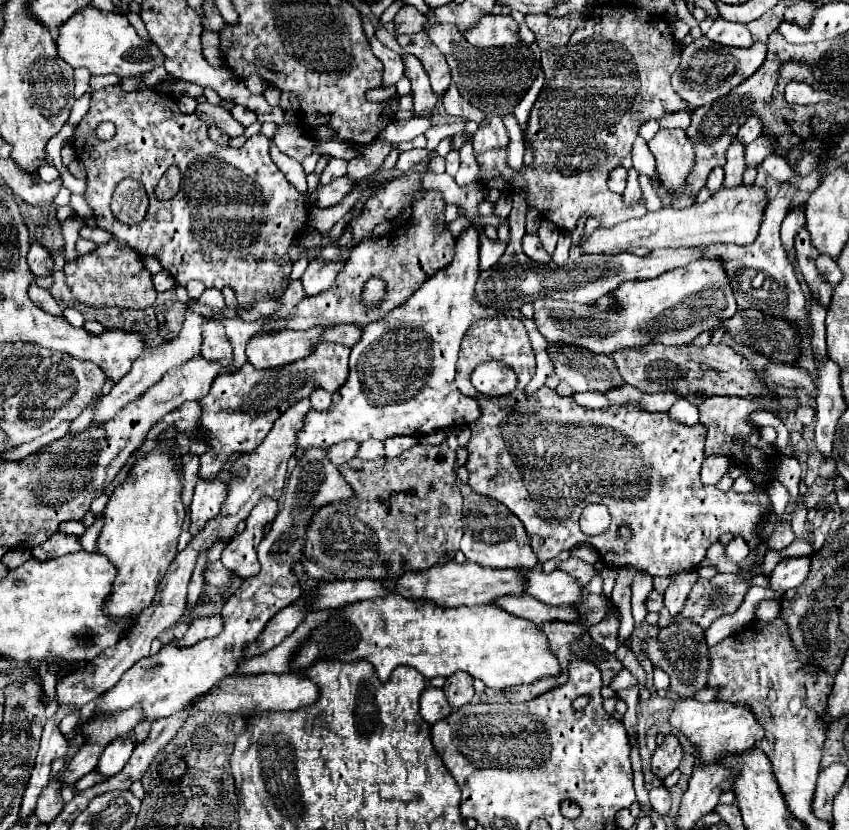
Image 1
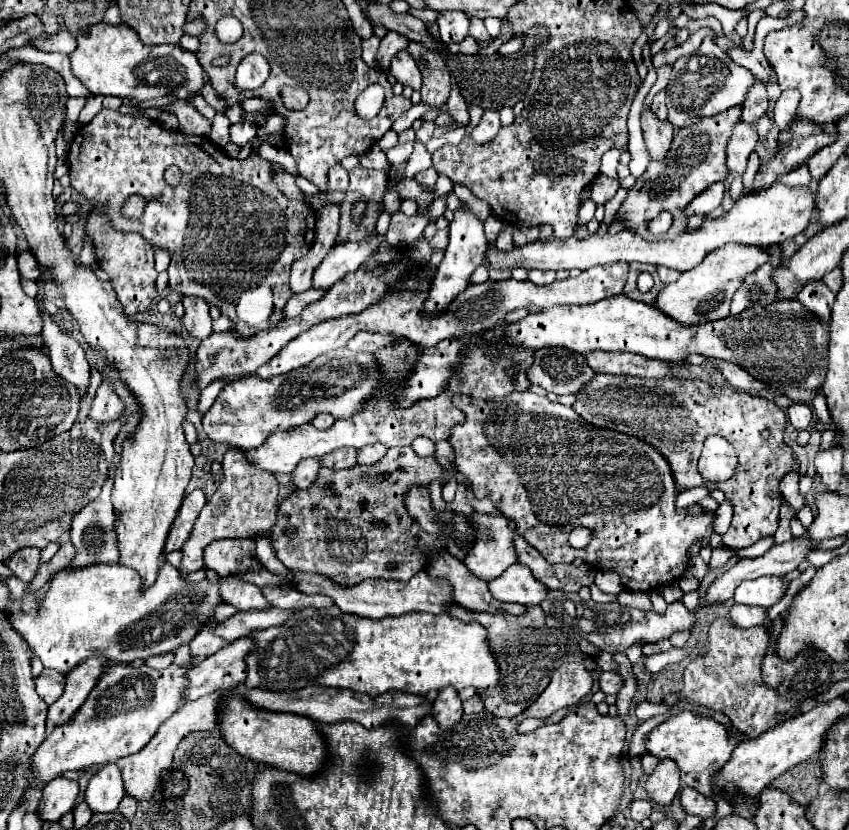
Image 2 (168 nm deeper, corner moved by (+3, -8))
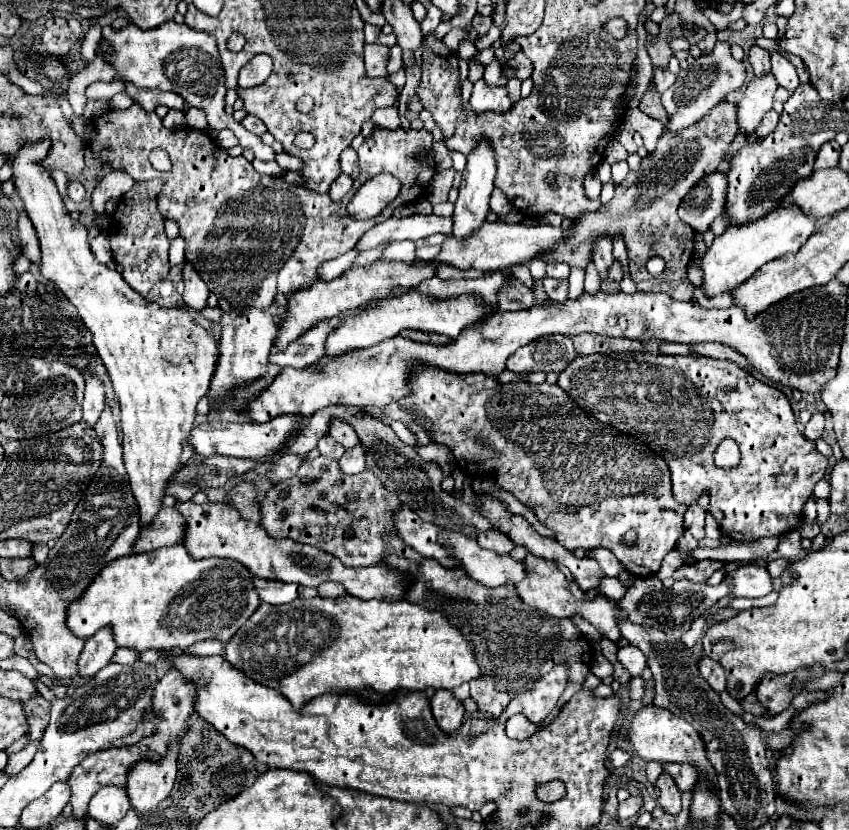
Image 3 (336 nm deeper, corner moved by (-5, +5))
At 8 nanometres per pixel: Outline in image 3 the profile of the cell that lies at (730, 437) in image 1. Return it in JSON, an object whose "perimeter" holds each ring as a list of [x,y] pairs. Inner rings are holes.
{"perimeter":[[[645,351],[595,353],[575,357],[557,375],[557,385],[597,421],[641,439],[659,453],[669,465],[673,497],[677,503],[691,505],[707,493],[711,503],[725,515],[721,521],[723,535],[737,543],[785,535],[801,527],[803,507],[813,495],[815,483],[825,477],[829,465],[815,449],[815,443],[805,439],[799,431],[789,399],[779,389],[761,383],[731,361],[703,355],[655,355]],[[727,437],[739,445],[741,461],[735,467],[723,469],[713,463],[713,453]]]}

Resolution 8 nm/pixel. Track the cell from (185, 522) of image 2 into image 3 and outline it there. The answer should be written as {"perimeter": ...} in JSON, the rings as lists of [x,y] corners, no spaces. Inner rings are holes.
{"perimeter":[[[175,507],[161,509],[149,525],[145,525],[133,543],[133,553],[155,551],[169,545],[179,545],[185,535],[185,519]]]}

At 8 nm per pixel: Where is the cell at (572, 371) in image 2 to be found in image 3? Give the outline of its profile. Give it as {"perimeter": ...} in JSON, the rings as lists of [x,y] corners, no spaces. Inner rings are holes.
{"perimeter":[[[545,335],[517,349],[507,359],[507,369],[513,373],[529,373],[529,371],[559,373],[573,359],[575,359],[575,349],[569,337]]]}

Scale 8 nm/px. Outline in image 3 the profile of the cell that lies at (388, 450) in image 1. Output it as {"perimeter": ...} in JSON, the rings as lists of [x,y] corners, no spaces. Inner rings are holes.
{"perimeter":[[[357,445],[353,451],[345,451],[339,459],[339,469],[343,469],[347,475],[361,473],[365,469],[365,451],[361,445]]]}

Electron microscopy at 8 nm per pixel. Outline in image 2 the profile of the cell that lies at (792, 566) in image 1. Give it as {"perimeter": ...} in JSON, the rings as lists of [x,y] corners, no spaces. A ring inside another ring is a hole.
{"perimeter":[[[757,578],[757,580],[747,580],[735,590],[735,602],[747,604],[747,606],[773,606],[777,604],[789,588],[789,580],[785,578]]]}

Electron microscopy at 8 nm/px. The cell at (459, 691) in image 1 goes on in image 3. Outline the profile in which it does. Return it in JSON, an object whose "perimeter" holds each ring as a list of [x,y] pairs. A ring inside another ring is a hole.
{"perimeter":[[[439,689],[435,691],[435,695],[431,697],[431,713],[437,721],[437,725],[441,727],[441,731],[447,731],[447,733],[455,733],[461,723],[463,723],[463,705],[461,701],[457,701],[451,691],[447,689]]]}

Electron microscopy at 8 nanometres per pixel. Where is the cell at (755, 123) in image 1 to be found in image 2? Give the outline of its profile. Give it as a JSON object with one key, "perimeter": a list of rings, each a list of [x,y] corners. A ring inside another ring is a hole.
{"perimeter":[[[761,82],[751,86],[753,90],[749,90],[747,94],[747,102],[743,104],[743,122],[749,122],[749,126],[757,126],[761,116],[767,114],[767,92],[765,86]]]}

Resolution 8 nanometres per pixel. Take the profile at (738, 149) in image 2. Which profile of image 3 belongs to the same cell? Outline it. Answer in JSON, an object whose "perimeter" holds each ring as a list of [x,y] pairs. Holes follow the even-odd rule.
{"perimeter":[[[765,73],[761,77],[751,79],[751,83],[743,93],[743,99],[737,105],[737,117],[739,117],[741,129],[745,129],[747,133],[755,131],[755,127],[761,123],[765,113],[771,111],[773,95],[777,87],[779,85],[773,73]]]}

